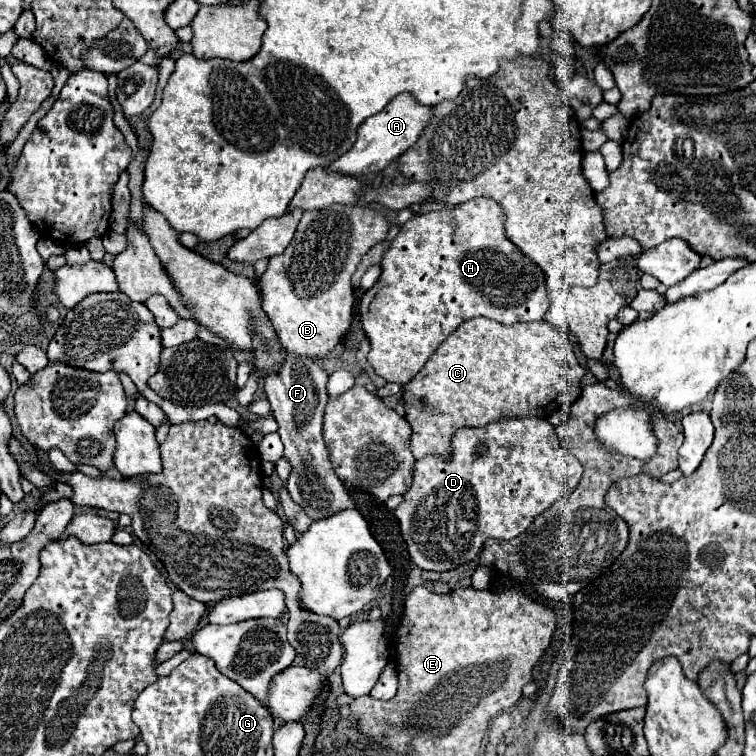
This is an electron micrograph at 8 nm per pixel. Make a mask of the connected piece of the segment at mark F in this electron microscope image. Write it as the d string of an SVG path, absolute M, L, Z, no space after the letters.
M257 334L253 336L253 366L265 372L263 388L271 402L273 416L279 422L279 436L285 444L285 458L291 462L293 470L287 480L287 492L313 520L329 518L345 508L355 508L343 482L333 472L329 454L321 436L323 410L327 404L327 378L329 374L319 368L309 356L295 356L277 342L263 342Z

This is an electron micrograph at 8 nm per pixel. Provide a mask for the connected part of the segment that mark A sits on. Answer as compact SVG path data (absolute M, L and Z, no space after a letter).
M403 92L397 98L393 98L379 114L367 118L359 126L357 142L353 144L353 148L347 154L343 154L337 162L333 162L329 168L347 176L375 174L383 170L395 156L403 154L403 150L407 150L419 138L423 126L427 126L431 118L433 118L433 106L423 106L413 98L413 94Z

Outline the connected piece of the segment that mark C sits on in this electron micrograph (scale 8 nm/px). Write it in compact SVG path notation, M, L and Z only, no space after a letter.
M471 318L463 322L445 342L439 344L435 354L423 366L423 370L403 386L405 418L413 428L411 452L415 458L429 454L449 456L451 434L457 426L487 426L493 420L513 418L513 416L539 416L547 418L551 412L571 406L581 394L581 378L585 370L577 362L573 346L567 334L545 320L541 322L517 322L513 326L503 326L489 318Z

